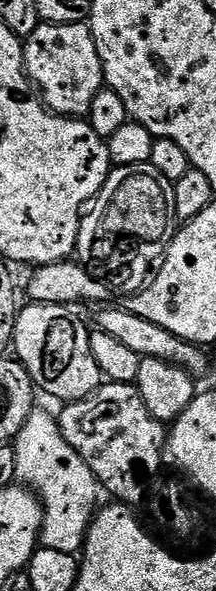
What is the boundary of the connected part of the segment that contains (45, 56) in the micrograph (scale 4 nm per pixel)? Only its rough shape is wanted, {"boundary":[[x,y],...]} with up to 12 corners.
{"boundary":[[39,23],[26,74],[47,109],[85,118],[104,87],[89,24]]}

